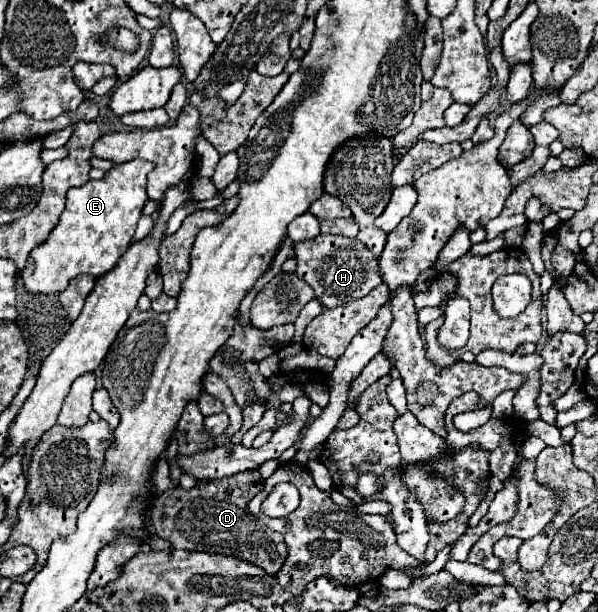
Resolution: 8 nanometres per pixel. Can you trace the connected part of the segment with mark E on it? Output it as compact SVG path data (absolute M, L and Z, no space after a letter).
M133 159L113 167L99 181L87 181L83 187L69 189L59 223L49 233L49 239L31 253L27 267L21 271L27 291L61 293L69 281L81 273L93 277L109 273L131 245L135 225L147 201L147 173L153 171L153 167L151 161Z

